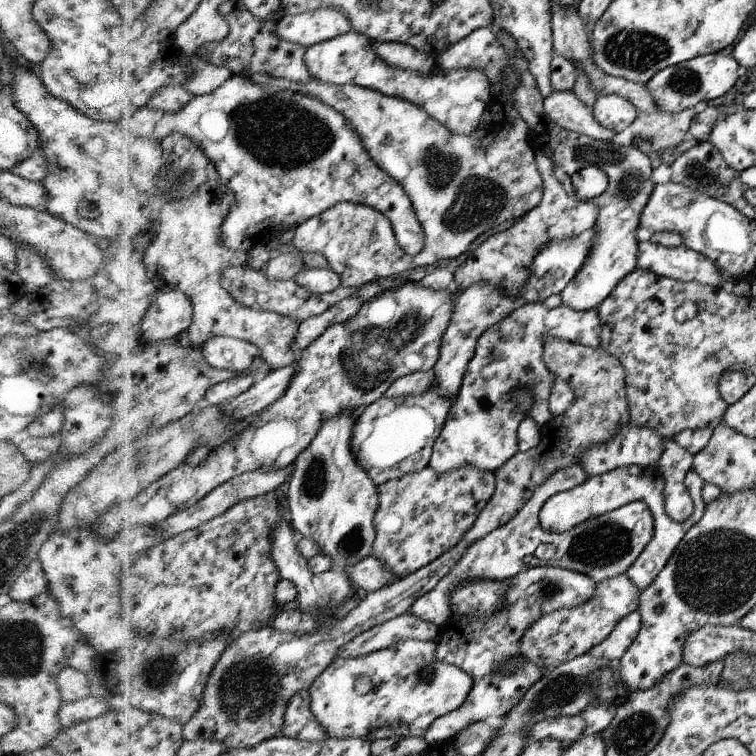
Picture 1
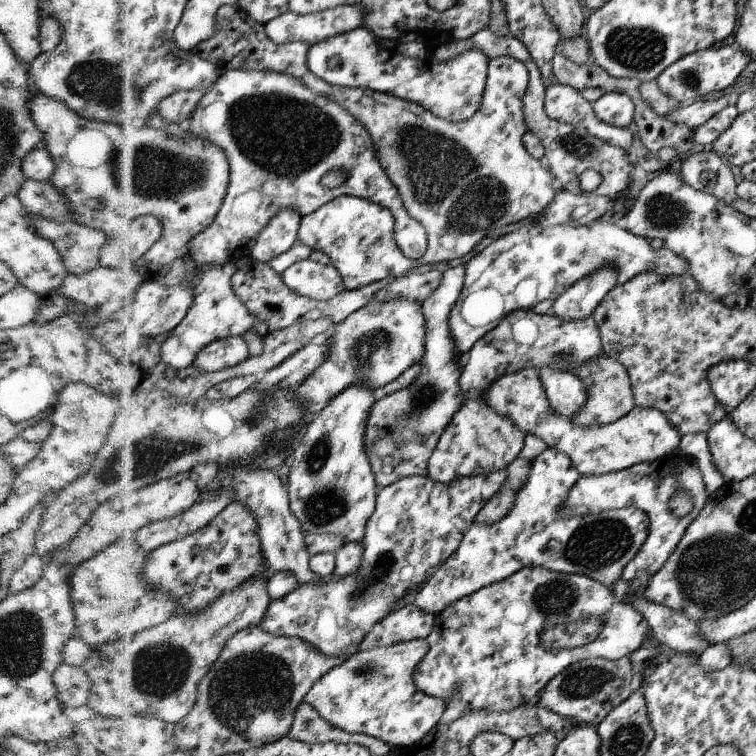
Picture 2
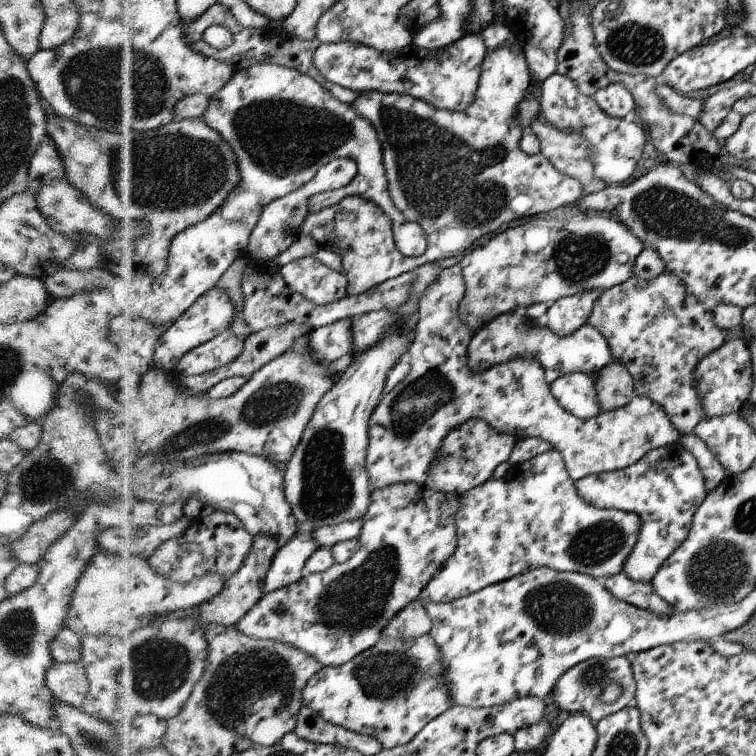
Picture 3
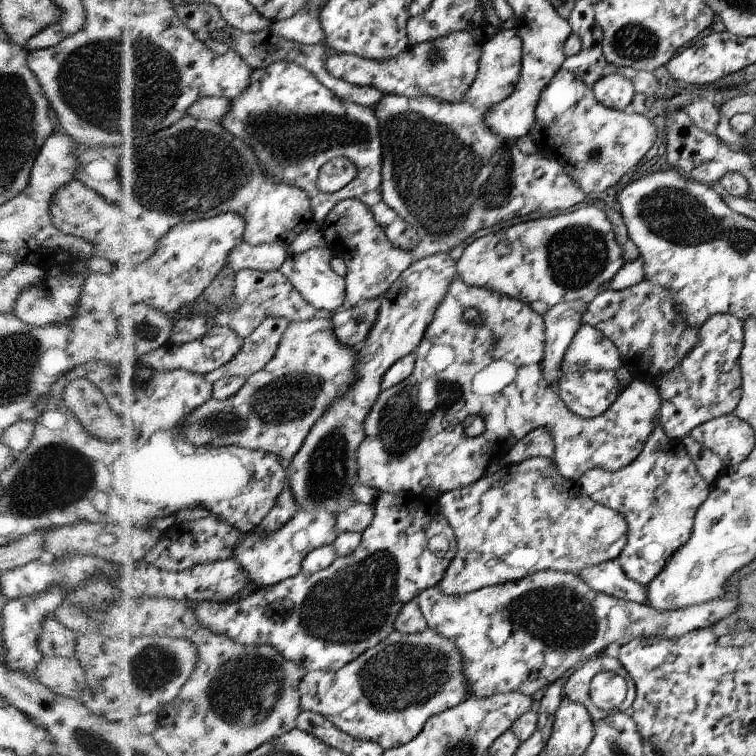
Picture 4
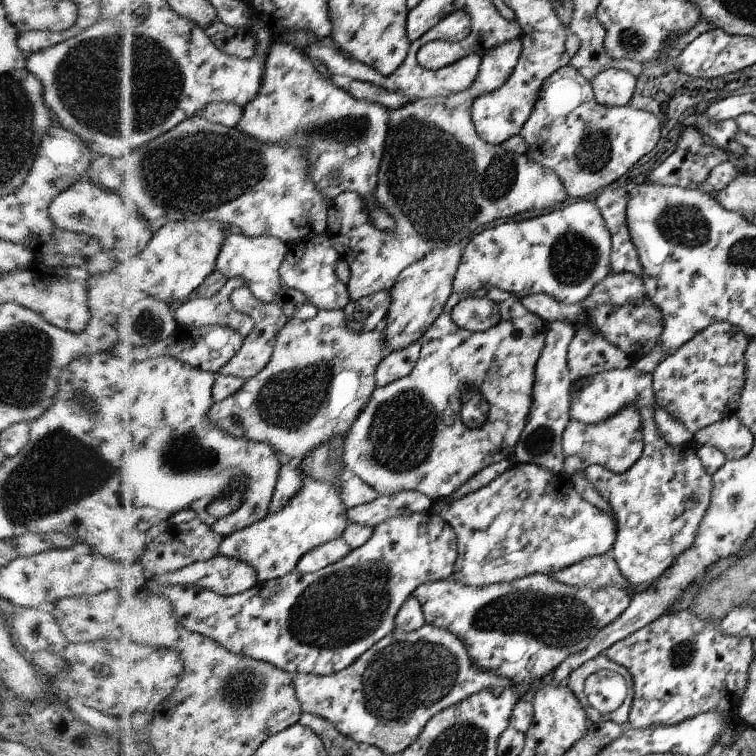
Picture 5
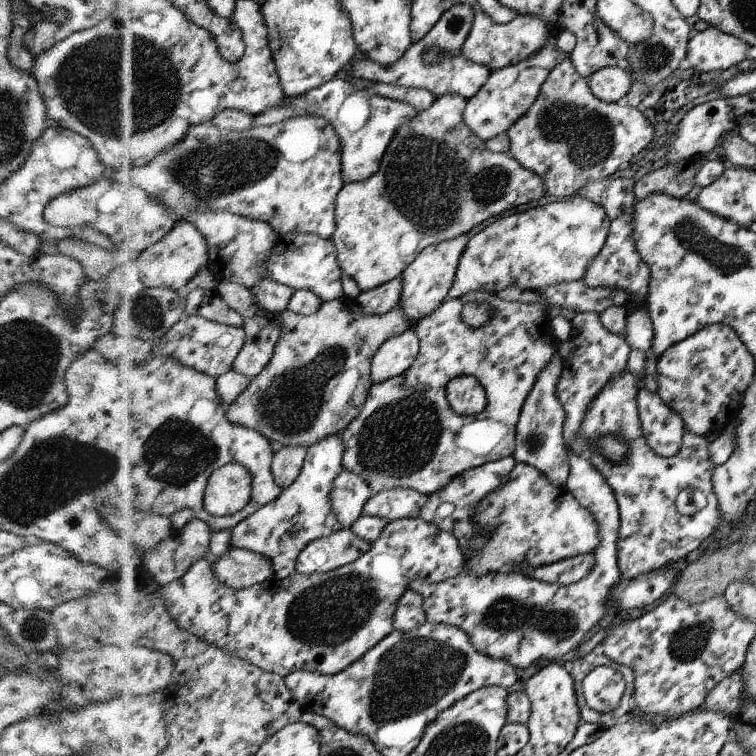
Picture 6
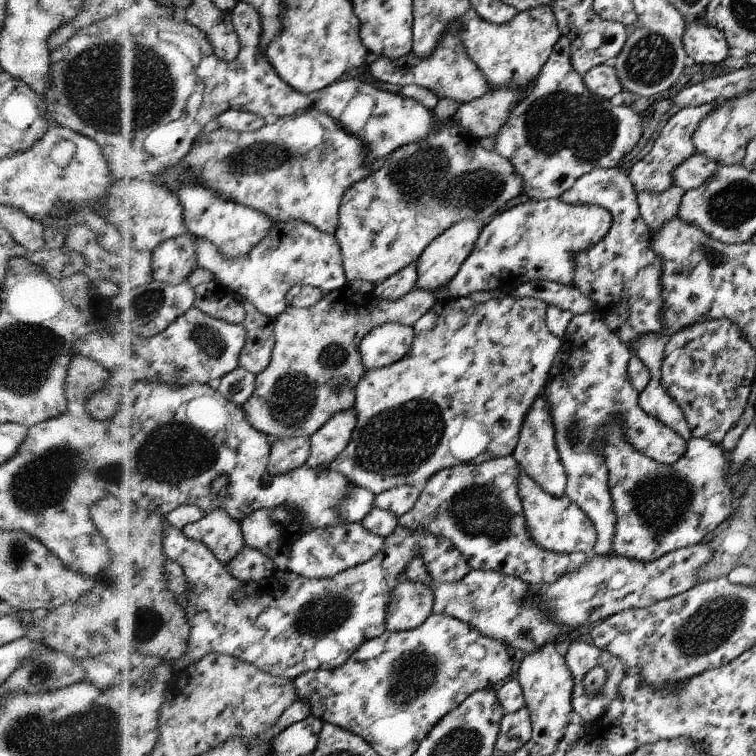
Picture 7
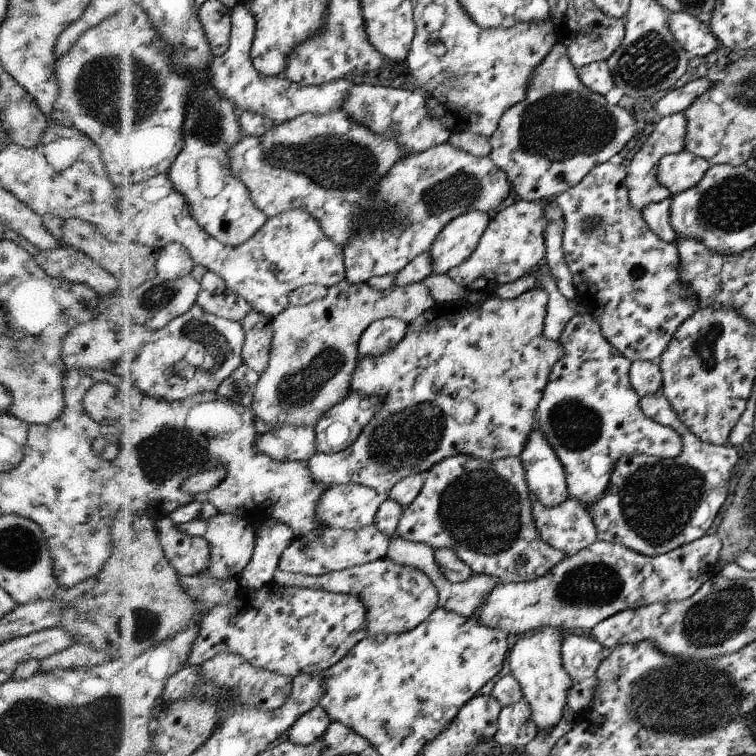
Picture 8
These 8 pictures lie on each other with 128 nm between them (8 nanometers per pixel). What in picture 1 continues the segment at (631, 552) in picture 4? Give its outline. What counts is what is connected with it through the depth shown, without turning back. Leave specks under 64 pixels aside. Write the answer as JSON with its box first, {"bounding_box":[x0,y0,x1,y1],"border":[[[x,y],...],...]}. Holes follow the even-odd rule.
{"bounding_box":[540,466,707,591],"border":[[[629,466],[609,470],[609,472],[596,475],[595,477],[587,477],[585,482],[580,486],[575,486],[573,489],[550,497],[543,510],[541,510],[540,526],[545,531],[552,531],[553,533],[567,532],[567,530],[572,530],[573,526],[577,526],[577,524],[581,524],[581,522],[589,518],[596,518],[597,516],[616,510],[625,504],[634,501],[647,504],[655,525],[652,541],[644,547],[644,551],[640,554],[640,557],[624,573],[639,591],[646,590],[649,584],[653,582],[653,578],[661,572],[661,568],[665,566],[667,560],[669,560],[669,556],[673,554],[677,542],[683,538],[683,534],[687,530],[692,529],[696,525],[703,517],[704,510],[707,508],[701,498],[704,480],[700,478],[700,475],[695,470],[689,470],[682,482],[685,489],[689,492],[691,506],[693,508],[690,517],[683,520],[683,522],[675,522],[671,518],[668,518],[668,514],[664,510],[665,484],[664,476],[660,474],[660,471],[656,467]]]}

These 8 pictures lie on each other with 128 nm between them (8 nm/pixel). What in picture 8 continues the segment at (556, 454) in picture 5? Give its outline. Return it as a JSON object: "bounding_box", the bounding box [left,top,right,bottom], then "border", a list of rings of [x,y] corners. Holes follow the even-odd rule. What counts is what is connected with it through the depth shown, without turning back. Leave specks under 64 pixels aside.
{"bounding_box":[517,425,567,507],"border":[[[536,425],[528,434],[525,449],[517,458],[523,464],[528,490],[534,500],[546,507],[563,504],[567,500],[563,464]]]}

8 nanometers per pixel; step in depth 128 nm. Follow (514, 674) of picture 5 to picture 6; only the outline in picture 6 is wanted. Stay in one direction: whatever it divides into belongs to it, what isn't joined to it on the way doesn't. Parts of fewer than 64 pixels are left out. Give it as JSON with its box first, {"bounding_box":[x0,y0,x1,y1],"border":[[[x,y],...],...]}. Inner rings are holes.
{"bounding_box":[408,313,631,670],"border":[[[577,313],[572,318],[569,341],[574,344],[577,352],[569,359],[563,359],[563,370],[556,384],[556,394],[563,404],[566,416],[563,437],[570,464],[564,487],[599,524],[600,544],[592,552],[592,569],[580,581],[567,586],[538,581],[519,572],[489,573],[474,577],[464,571],[451,577],[443,585],[429,585],[415,579],[408,586],[409,590],[423,599],[425,622],[459,627],[467,634],[477,652],[493,659],[503,659],[517,667],[517,670],[525,670],[537,660],[549,660],[551,663],[564,654],[573,652],[583,642],[583,636],[613,606],[610,604],[610,595],[621,579],[616,563],[619,519],[615,497],[610,486],[588,458],[578,457],[570,450],[570,446],[581,430],[588,406],[595,400],[596,394],[609,381],[623,376],[631,348],[621,335],[609,332],[595,313]]]}

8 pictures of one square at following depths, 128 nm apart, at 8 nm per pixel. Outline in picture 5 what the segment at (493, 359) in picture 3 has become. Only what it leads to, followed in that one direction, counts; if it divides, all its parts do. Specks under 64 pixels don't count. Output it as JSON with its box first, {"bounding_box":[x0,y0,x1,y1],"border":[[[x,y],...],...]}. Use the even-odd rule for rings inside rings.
{"bounding_box":[567,323,632,379],"border":[[[584,323],[575,328],[575,336],[568,346],[567,365],[572,377],[580,379],[601,371],[630,368],[632,361],[624,351]]]}

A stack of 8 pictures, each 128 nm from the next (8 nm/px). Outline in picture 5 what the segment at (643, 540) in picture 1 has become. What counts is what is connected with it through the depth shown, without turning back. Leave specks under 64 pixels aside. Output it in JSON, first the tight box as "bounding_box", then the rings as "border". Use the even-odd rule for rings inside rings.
{"bounding_box":[430,461,616,587],"border":[[[527,461],[520,465],[512,464],[511,468],[505,470],[504,473],[501,473],[499,477],[489,482],[488,485],[482,486],[480,489],[474,490],[472,493],[465,494],[463,497],[453,499],[449,502],[444,501],[443,499],[432,501],[430,511],[437,513],[455,531],[458,556],[455,560],[451,579],[468,587],[480,587],[500,582],[511,582],[518,578],[535,573],[553,575],[557,571],[563,570],[564,568],[578,563],[579,561],[583,561],[586,558],[608,554],[609,550],[611,550],[616,542],[616,521],[613,514],[599,510],[595,505],[587,502],[576,491],[569,476],[563,474],[563,472],[553,473],[545,467],[540,467]]]}

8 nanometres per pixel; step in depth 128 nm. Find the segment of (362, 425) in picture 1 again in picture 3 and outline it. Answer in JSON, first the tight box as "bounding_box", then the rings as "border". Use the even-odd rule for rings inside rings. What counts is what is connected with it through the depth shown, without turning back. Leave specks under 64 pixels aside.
{"bounding_box":[367,264,681,491],"border":[[[455,264],[451,268],[445,268],[421,297],[415,336],[406,355],[410,366],[409,372],[380,399],[380,405],[373,410],[369,422],[367,468],[373,491],[405,482],[424,485],[429,469],[440,460],[441,446],[444,445],[448,434],[469,418],[483,420],[498,433],[512,435],[516,440],[536,437],[551,443],[552,450],[564,460],[564,466],[574,482],[593,474],[628,469],[645,457],[649,450],[674,445],[679,441],[681,435],[673,426],[673,421],[664,408],[647,396],[638,396],[635,393],[628,405],[610,412],[600,412],[589,419],[579,419],[569,414],[553,398],[548,380],[544,376],[544,367],[531,356],[517,356],[508,362],[489,366],[481,372],[473,372],[468,366],[467,353],[468,344],[476,331],[463,324],[457,316],[458,304],[464,300],[463,294],[465,294],[463,272],[460,266]]]}

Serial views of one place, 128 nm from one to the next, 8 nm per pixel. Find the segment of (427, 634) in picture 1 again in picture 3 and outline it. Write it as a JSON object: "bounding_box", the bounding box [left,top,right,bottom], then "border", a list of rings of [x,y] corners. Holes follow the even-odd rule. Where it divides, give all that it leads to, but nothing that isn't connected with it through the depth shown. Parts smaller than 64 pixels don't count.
{"bounding_box":[382,600,432,638],"border":[[[418,600],[409,602],[404,609],[385,626],[382,638],[411,638],[422,637],[432,629],[432,622],[428,618],[428,612]]]}

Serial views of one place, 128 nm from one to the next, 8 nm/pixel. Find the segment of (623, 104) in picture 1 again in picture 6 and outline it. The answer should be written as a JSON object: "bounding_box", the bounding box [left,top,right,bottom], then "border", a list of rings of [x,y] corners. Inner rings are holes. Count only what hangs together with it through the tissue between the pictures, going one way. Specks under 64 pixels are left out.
{"bounding_box":[588,67,632,103],"border":[[[603,67],[588,79],[593,96],[606,103],[621,102],[632,85],[632,72],[625,67]]]}

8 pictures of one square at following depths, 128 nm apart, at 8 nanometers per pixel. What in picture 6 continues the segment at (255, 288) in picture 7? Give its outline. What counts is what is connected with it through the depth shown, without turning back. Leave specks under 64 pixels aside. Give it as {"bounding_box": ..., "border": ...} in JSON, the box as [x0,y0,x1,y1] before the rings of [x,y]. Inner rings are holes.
{"bounding_box":[266,233,345,302],"border":[[[303,233],[302,235],[280,236],[280,241],[270,254],[266,263],[267,278],[273,277],[277,282],[290,286],[296,291],[305,289],[313,291],[321,301],[331,302],[345,296],[341,284],[340,262],[336,253],[336,244],[332,239],[321,235]]]}

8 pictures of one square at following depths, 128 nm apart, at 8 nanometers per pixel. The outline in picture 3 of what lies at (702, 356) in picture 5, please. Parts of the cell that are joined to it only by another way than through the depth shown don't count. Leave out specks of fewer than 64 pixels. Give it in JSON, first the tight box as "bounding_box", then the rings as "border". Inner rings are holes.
{"bounding_box":[693,303,755,417],"border":[[[723,303],[711,312],[716,326],[725,330],[728,338],[725,338],[724,345],[713,350],[713,353],[705,354],[696,370],[693,370],[697,394],[700,396],[701,410],[704,411],[705,417],[717,417],[739,412],[744,403],[748,401],[752,391],[752,383],[755,380],[752,379],[751,355],[748,352],[748,346],[740,326],[741,313],[740,307]]]}

